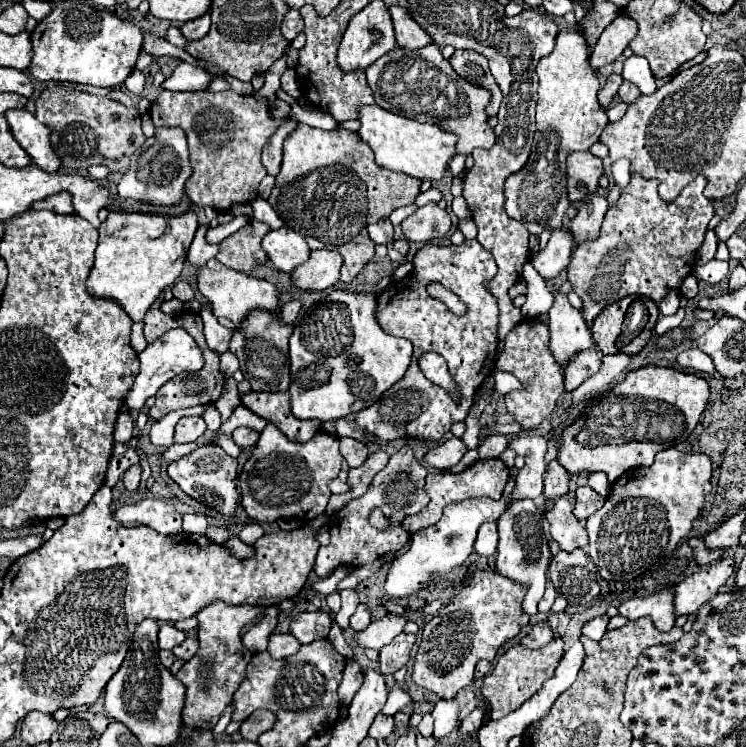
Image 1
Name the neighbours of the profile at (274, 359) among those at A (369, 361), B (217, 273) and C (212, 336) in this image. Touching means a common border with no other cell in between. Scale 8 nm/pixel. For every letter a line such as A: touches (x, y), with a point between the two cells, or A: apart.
A: touches (288, 358)
B: touches (256, 309)
C: touches (230, 339)

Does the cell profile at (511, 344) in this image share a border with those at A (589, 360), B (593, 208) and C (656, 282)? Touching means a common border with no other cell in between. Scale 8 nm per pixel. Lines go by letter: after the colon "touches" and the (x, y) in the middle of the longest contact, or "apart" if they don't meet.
A: touches (563, 378)
B: apart
C: apart

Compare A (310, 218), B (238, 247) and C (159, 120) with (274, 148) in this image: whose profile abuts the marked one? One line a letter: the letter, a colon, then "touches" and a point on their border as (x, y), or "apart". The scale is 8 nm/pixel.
A: touches (282, 149)
B: apart
C: touches (265, 144)

